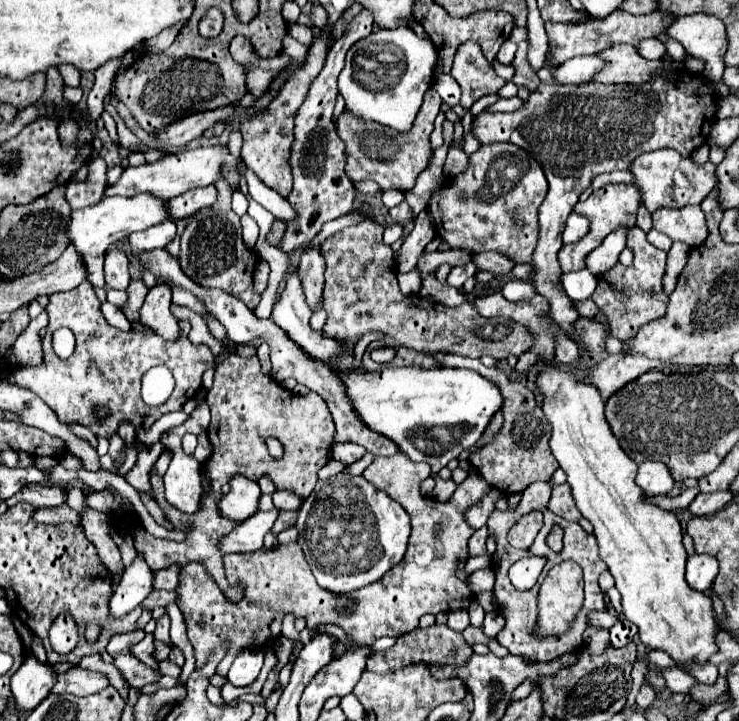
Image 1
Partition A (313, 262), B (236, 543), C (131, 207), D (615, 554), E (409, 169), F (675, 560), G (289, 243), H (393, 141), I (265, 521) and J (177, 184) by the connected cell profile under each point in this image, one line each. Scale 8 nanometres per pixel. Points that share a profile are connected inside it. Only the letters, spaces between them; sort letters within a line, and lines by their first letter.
A
B I
C
D F
E H
G
J

